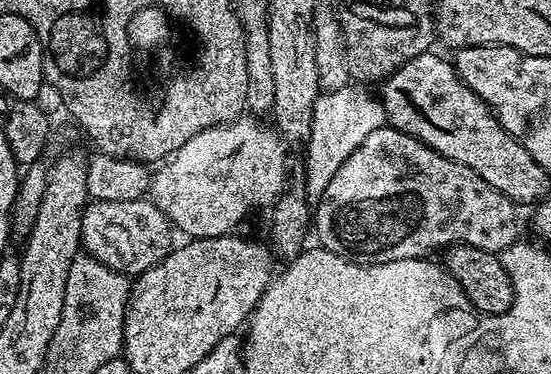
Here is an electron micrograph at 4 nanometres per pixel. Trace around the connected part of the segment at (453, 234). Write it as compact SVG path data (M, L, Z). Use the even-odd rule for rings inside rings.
M386 126L375 130L373 133L364 138L363 144L341 166L333 178L330 185L327 186L326 192L315 204L315 236L319 239L320 247L338 252L340 256L348 256L350 260L358 261L362 264L382 264L383 262L395 262L396 260L406 260L407 258L415 258L416 260L428 257L429 252L444 250L450 244L466 244L467 246L479 246L479 250L487 250L488 252L502 253L505 248L511 246L519 240L517 234L517 212L514 201L507 199L499 190L495 190L495 186L491 186L487 182L483 182L483 178L479 178L479 174L475 174L475 170L471 170L467 166L463 166L459 162L455 162L451 158L447 158L443 154L439 154L431 146L427 146L421 140L416 140L411 134L401 132L399 129Z

